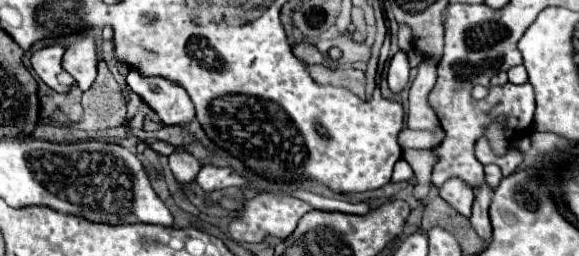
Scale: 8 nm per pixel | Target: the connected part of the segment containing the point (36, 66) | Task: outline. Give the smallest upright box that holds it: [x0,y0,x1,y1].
[31,44,75,92]

